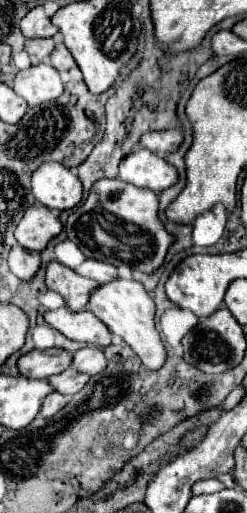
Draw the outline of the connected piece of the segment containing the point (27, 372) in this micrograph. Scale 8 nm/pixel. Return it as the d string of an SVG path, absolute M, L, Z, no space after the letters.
M63 349L49 351L29 351L17 359L17 369L23 377L29 379L47 379L55 373L65 371L71 365L71 353Z

